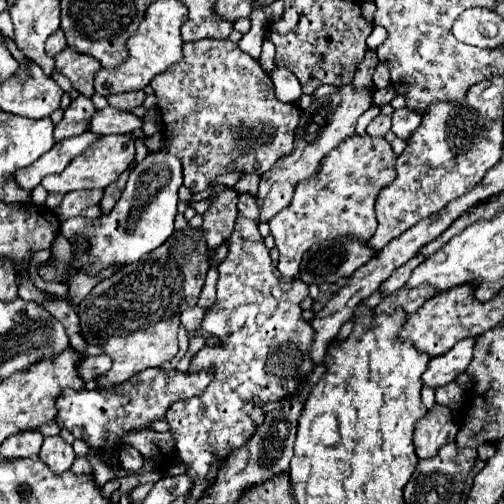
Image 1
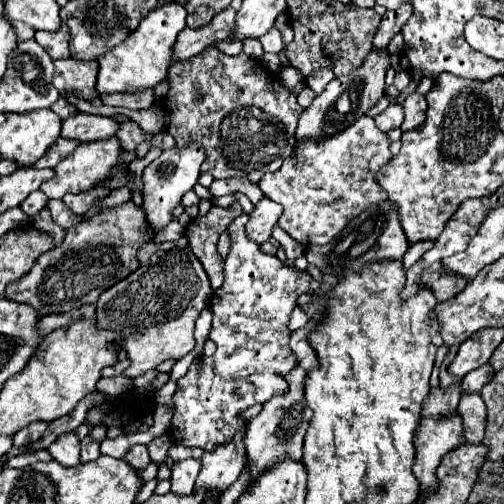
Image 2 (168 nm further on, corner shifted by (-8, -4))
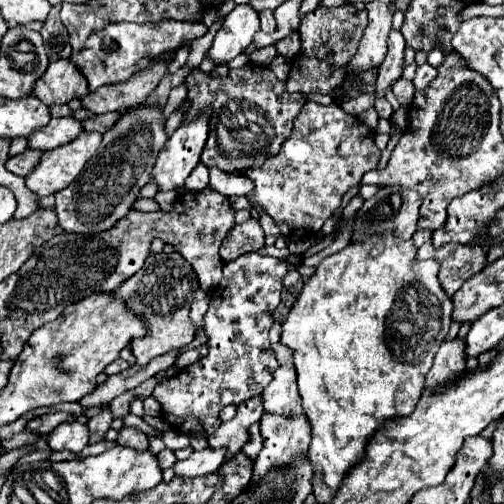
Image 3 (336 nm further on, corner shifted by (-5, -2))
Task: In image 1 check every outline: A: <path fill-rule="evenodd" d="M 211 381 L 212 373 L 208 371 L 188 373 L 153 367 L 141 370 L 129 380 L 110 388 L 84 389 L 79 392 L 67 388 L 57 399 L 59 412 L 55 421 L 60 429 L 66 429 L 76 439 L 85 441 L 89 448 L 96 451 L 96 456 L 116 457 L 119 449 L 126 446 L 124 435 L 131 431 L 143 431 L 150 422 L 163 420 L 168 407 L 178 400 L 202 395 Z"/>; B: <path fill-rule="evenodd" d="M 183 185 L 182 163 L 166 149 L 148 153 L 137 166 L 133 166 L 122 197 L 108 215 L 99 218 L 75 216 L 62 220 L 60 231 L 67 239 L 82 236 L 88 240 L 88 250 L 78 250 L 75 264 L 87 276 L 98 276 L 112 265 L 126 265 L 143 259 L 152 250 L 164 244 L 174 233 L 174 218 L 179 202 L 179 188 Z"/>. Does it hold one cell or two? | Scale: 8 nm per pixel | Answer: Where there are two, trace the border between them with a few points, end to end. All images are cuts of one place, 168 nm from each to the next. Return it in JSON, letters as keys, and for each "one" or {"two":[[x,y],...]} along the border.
{"A":"one","B":"one"}

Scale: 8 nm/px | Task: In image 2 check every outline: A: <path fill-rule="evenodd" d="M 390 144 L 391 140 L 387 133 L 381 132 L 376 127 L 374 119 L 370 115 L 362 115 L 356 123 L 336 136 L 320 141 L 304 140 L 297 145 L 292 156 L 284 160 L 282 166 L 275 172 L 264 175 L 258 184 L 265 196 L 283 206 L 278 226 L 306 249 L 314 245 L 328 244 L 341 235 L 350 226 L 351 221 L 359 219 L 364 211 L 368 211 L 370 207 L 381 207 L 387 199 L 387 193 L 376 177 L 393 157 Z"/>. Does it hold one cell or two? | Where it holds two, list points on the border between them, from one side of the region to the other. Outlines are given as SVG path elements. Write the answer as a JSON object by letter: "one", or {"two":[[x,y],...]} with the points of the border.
{"A":"one"}

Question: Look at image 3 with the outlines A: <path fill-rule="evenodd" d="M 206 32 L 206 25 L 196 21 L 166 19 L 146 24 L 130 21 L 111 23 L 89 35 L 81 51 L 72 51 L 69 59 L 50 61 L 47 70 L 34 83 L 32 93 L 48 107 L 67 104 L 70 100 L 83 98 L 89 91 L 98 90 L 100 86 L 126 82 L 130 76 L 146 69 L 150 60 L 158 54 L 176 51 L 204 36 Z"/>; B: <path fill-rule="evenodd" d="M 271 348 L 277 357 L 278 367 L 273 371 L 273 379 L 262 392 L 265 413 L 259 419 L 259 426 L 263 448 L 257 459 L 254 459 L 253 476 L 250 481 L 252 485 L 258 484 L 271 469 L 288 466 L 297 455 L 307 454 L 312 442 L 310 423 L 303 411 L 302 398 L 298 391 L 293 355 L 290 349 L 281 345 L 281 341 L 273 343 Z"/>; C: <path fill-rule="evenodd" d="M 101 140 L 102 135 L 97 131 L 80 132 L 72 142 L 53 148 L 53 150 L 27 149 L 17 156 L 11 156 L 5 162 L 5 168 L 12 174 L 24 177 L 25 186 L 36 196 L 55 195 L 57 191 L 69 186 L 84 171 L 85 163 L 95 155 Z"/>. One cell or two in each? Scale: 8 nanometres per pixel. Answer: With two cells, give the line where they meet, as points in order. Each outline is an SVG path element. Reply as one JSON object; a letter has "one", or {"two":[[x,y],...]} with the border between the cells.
{"A":{"two":[[68,60],[80,72],[89,90]]},"B":{"two":[[265,413],[273,412],[285,416],[290,416],[296,412],[303,413]]},"C":{"two":[[44,151],[36,164],[24,177]]}}

